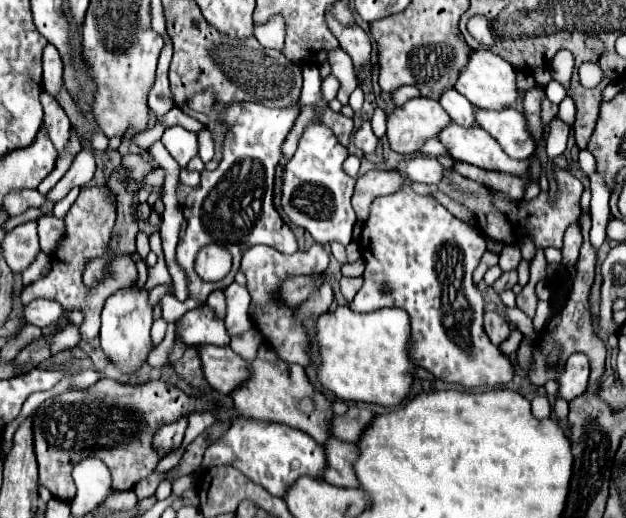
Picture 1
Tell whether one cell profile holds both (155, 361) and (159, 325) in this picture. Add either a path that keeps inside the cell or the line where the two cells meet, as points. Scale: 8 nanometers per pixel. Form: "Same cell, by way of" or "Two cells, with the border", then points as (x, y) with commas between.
Two cells, with the border (156, 347), (163, 341), (163, 338), (165, 338), (168, 325)

